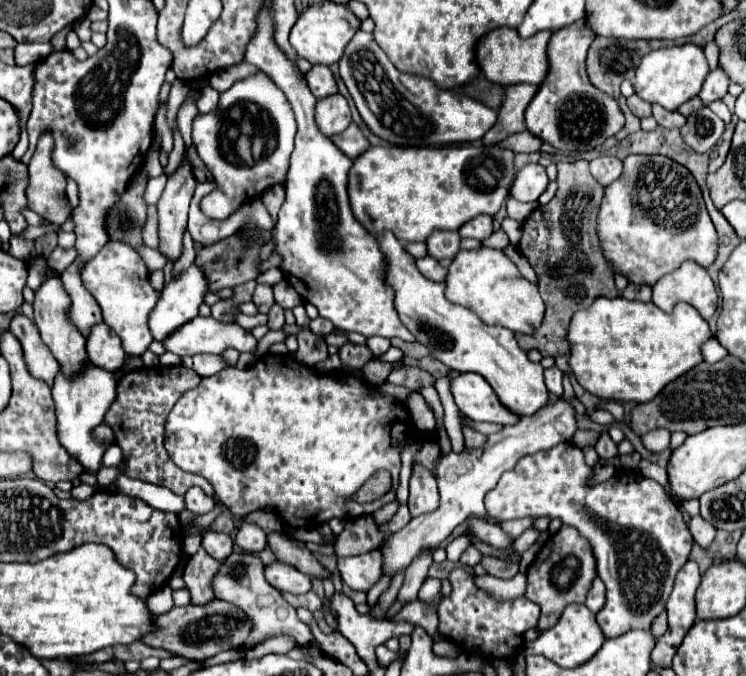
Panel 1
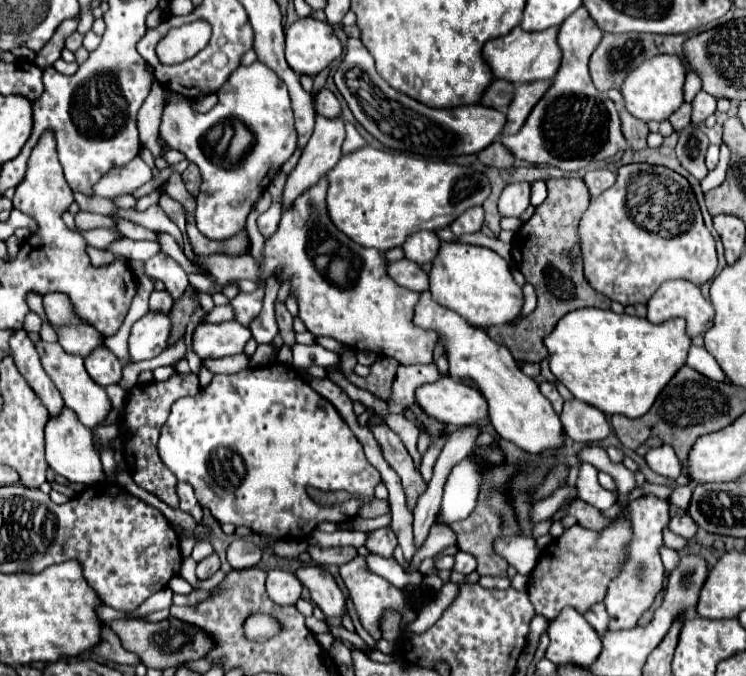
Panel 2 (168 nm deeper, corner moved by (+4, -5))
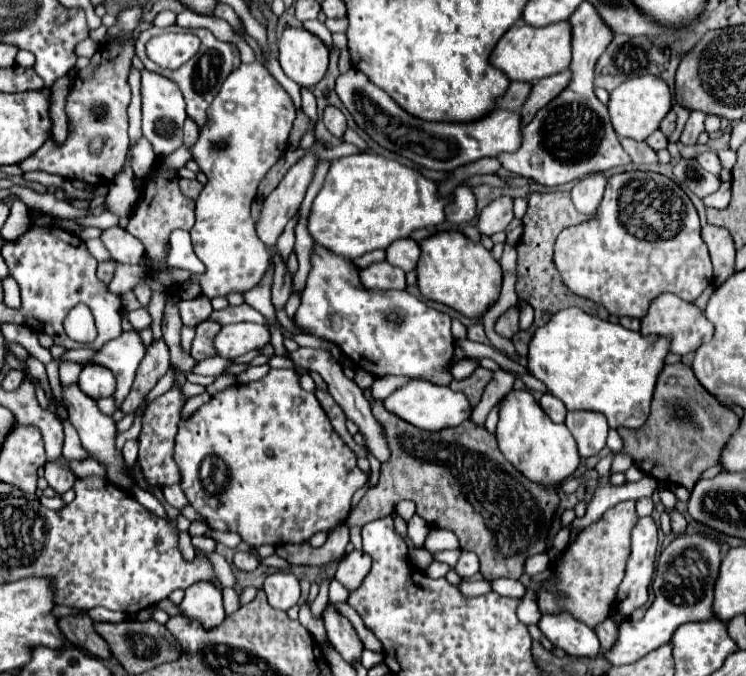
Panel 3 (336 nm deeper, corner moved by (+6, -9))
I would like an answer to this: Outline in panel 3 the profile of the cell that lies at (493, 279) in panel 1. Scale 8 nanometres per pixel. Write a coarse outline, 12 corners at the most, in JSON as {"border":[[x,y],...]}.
{"border":[[459,229],[423,239],[425,299],[481,317],[503,271]]}

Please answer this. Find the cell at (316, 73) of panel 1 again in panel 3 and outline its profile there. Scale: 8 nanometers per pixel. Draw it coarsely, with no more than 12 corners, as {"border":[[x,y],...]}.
{"border":[[327,107],[323,123],[331,135],[343,137],[345,115],[337,107]]}

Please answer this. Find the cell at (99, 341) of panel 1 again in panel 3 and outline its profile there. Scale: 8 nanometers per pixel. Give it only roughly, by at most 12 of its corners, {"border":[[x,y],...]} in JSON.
{"border":[[87,365],[79,385],[91,399],[111,397],[115,377],[105,367]]}

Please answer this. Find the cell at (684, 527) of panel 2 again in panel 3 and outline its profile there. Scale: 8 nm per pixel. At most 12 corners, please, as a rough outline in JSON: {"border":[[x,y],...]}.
{"border":[[671,511],[671,531],[685,533],[685,517],[679,511]]}

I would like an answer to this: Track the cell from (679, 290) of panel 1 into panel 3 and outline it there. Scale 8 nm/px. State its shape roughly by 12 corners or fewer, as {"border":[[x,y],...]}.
{"border":[[661,295],[641,319],[643,335],[671,339],[687,355],[713,337],[713,325],[677,295]]}

